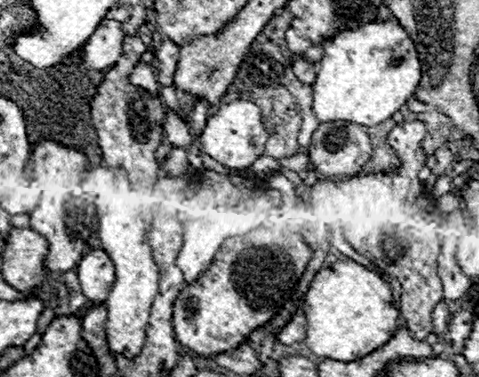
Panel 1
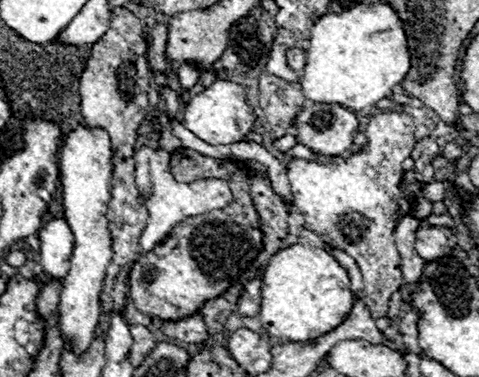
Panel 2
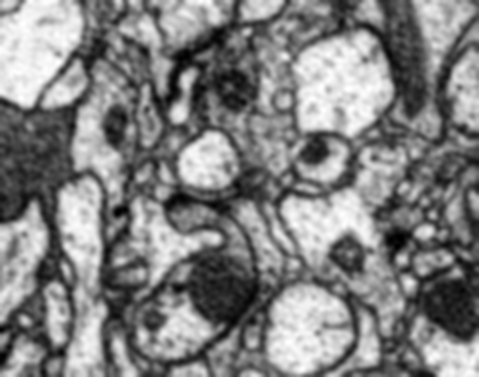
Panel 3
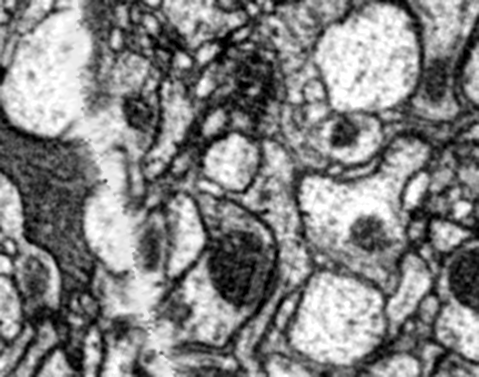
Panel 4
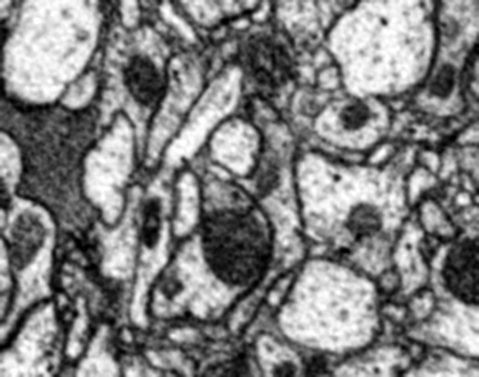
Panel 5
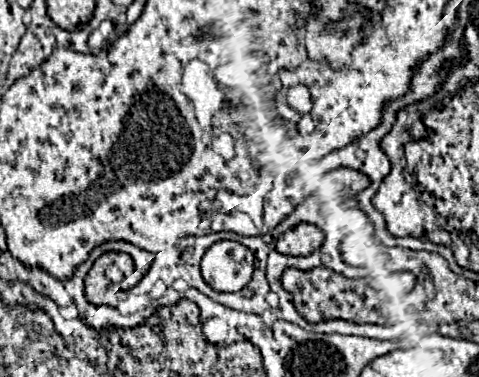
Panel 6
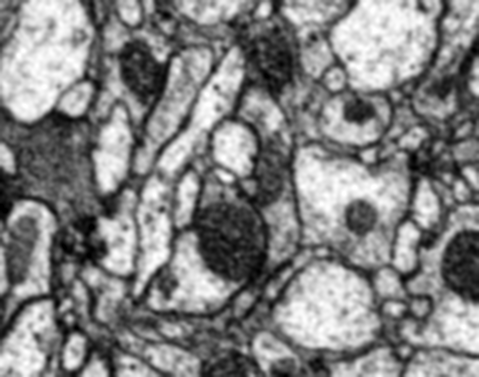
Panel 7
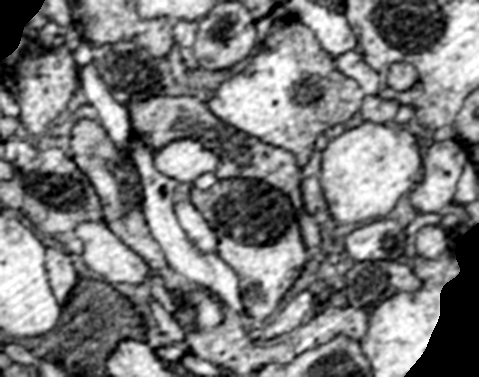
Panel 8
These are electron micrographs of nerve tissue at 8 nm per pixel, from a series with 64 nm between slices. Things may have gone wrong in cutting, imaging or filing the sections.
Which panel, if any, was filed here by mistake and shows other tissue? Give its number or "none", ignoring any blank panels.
6

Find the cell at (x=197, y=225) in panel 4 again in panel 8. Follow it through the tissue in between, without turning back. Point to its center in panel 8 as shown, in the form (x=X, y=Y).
(x=192, y=220)

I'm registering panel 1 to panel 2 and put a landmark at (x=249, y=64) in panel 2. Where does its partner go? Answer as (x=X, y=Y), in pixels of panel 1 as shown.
(x=261, y=83)

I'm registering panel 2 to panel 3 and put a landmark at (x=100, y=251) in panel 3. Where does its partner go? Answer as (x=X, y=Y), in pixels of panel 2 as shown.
(x=102, y=197)

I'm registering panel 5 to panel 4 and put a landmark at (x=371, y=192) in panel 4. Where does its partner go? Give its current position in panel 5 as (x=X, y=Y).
(x=374, y=183)

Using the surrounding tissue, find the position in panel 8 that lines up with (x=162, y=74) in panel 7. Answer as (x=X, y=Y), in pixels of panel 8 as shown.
(x=82, y=177)

